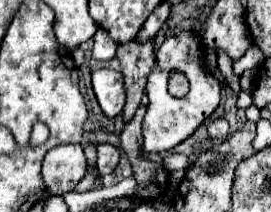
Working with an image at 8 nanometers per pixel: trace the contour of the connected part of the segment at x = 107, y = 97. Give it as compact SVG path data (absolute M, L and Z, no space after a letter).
M102 68L102 70L94 70L92 72L92 88L96 94L96 100L102 108L102 112L108 118L114 118L116 114L122 112L124 108L124 80L120 72Z

